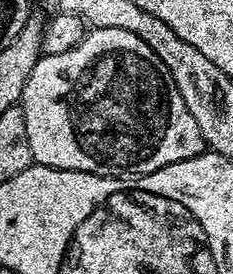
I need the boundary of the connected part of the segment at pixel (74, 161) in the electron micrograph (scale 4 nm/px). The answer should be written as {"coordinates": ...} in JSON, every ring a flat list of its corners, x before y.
{"coordinates":[[94,27,81,38,79,45,67,49,67,53,42,55,37,60,35,69,31,69,31,77,27,77,27,85,23,85,19,105,23,109,23,121,27,121,27,145,31,145,33,161,38,167,54,167,60,171,86,171,92,175,110,177,136,177,155,173,167,165,175,165,175,161,187,161,206,150,203,133,199,125,195,125,195,117,191,117,187,105,183,105,183,97,179,97,179,89,175,81,171,73,167,73,167,65,163,65,163,61,159,61,159,57,151,53,151,45,147,45,147,41,139,41,139,37,135,37,135,33,127,33,127,29]]}

